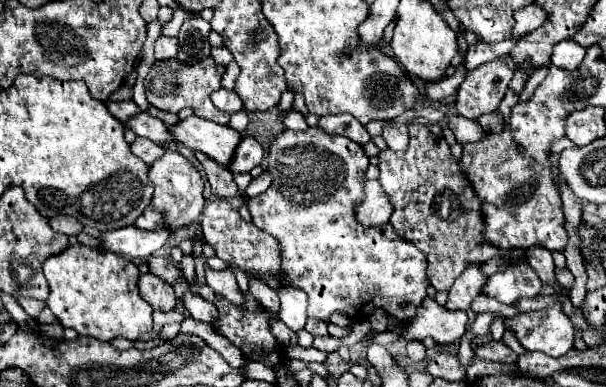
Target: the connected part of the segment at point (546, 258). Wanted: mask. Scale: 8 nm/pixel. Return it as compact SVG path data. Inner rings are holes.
M536 245L526 251L526 257L528 257L528 263L532 265L532 269L537 273L543 285L553 285L557 282L556 266L550 251Z

